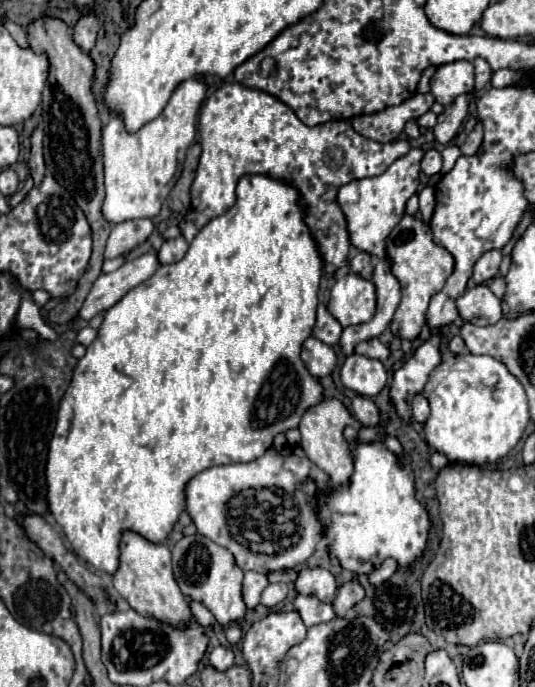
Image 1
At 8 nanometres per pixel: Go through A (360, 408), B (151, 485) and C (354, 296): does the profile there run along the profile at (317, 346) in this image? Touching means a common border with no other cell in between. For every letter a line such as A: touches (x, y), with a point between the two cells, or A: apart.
A: apart
B: touches (304, 362)
C: apart

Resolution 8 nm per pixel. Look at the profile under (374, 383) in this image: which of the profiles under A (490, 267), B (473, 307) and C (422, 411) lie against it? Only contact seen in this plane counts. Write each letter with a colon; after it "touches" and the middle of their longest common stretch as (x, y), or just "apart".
A: apart
B: apart
C: apart

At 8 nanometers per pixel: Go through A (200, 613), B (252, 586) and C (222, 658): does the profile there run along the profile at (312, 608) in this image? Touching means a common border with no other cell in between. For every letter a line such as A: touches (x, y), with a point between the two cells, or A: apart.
A: apart
B: apart
C: apart

